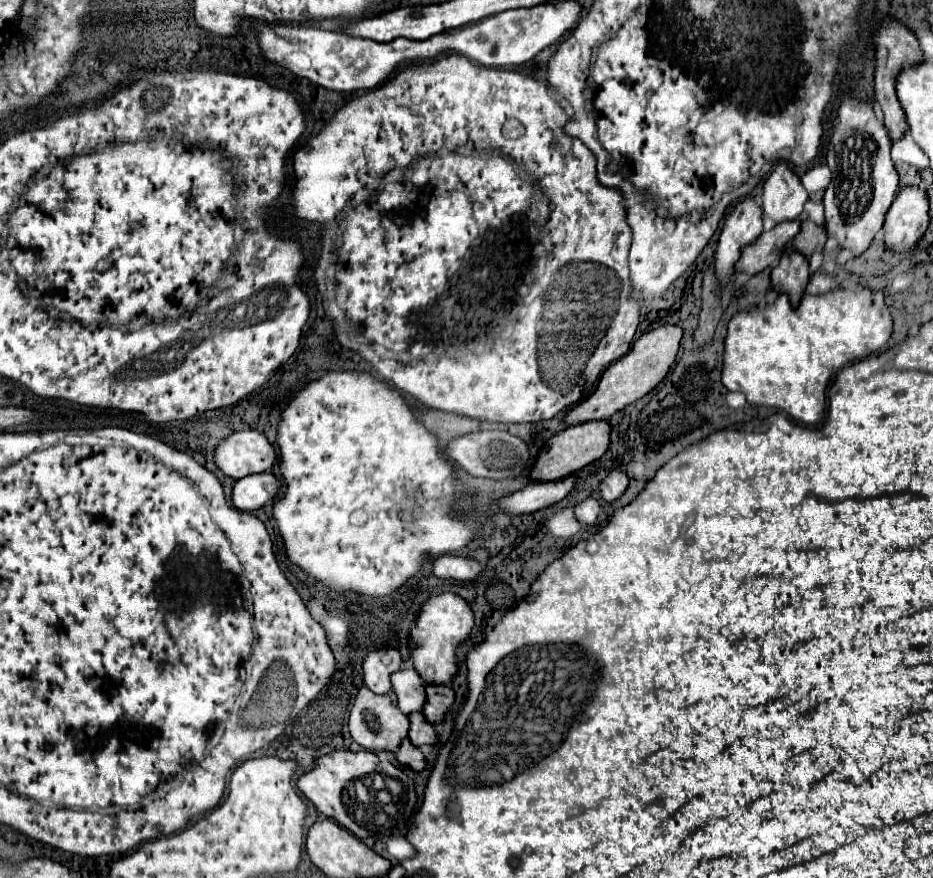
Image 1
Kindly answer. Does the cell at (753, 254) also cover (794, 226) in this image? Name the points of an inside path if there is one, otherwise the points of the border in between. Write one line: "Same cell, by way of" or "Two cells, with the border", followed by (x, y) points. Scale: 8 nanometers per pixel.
Same cell, by way of (771, 240)

